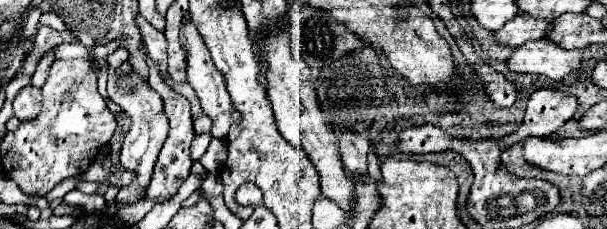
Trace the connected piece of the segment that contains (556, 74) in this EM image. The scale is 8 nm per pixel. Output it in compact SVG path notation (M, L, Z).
M536 40L516 48L506 66L514 74L540 74L550 80L562 80L578 68L582 50L564 50L550 40Z

